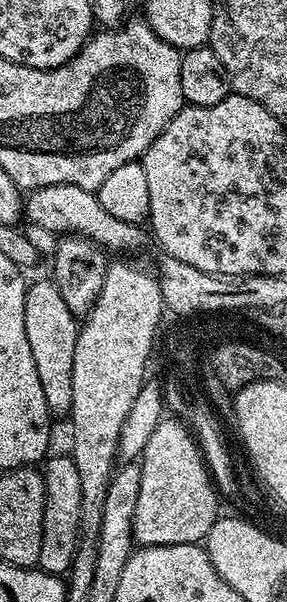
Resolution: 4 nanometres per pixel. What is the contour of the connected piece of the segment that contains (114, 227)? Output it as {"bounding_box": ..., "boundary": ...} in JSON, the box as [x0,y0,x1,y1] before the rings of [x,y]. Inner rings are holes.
{"bounding_box":[24,183,145,255],"boundary":[[[66,183],[31,190],[24,203],[24,217],[38,227],[46,227],[46,231],[54,231],[58,235],[75,235],[91,241],[109,254],[116,253],[112,255],[132,255],[128,253],[136,253],[144,245],[145,230],[141,226],[114,219],[114,215],[108,214],[102,208],[102,203],[98,203],[93,190]]]}

